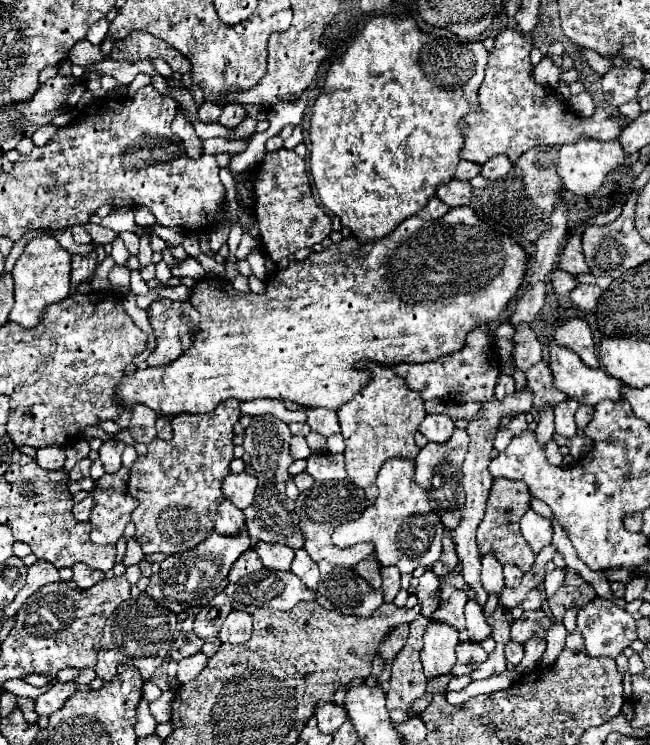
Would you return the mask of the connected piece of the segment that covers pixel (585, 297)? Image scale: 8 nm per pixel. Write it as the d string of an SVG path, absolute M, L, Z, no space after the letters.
M578 284L572 292L570 292L570 300L584 312L594 312L598 298L602 294L602 288L596 284Z

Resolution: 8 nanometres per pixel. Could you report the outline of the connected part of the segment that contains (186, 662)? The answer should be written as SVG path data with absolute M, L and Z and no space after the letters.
M202 652L180 660L180 662L178 662L178 680L184 684L184 682L196 678L196 676L204 670L206 662L208 662L208 656L202 654Z

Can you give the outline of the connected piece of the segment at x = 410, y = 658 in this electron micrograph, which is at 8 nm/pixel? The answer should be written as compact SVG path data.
M418 616L412 620L408 640L404 648L398 652L392 664L390 676L390 690L386 694L386 708L408 708L410 702L420 698L420 690L426 690L427 679L420 664L420 648L422 636L428 628L428 618Z

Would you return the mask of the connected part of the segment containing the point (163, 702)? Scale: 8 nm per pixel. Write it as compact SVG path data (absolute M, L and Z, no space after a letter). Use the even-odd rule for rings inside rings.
M162 692L162 696L158 700L150 702L150 712L156 718L156 722L162 724L162 722L168 722L170 720L172 698L174 698L174 692Z

